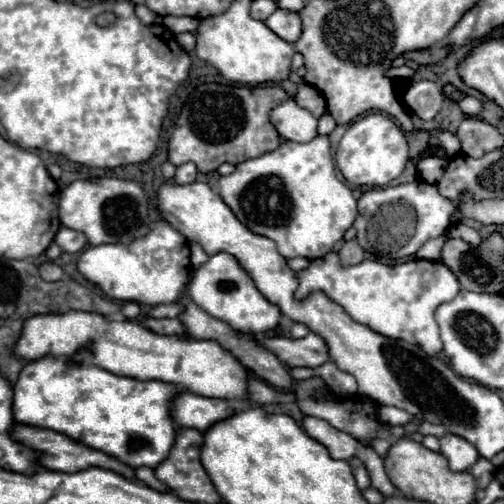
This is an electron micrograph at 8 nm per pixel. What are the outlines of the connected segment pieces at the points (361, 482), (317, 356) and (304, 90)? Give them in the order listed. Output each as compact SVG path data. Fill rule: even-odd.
M348 461L350 467L352 467L352 475L356 479L356 485L358 489L366 489L368 487L368 473L364 469L364 465L360 465L360 461Z
M308 333L302 339L290 339L290 337L256 337L258 345L274 353L286 367L318 367L326 363L328 349L322 337L316 333Z
M304 83L300 85L300 91L296 95L296 103L304 109L308 109L314 117L322 117L326 113L326 105L324 105L324 97L320 95L318 89L314 89L312 85Z

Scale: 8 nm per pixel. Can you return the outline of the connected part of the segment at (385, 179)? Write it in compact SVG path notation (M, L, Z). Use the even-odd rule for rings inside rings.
M368 115L358 119L348 127L344 137L340 139L338 153L336 153L336 165L352 185L370 185L370 187L382 187L388 185L392 179L396 179L408 161L408 145L402 135L402 131L384 115Z

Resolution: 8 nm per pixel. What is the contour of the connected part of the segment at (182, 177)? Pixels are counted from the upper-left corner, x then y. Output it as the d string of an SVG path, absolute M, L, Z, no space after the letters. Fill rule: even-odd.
M184 163L176 169L176 175L174 175L174 183L178 185L188 185L188 183L194 183L196 181L196 175L198 175L198 169L194 163Z

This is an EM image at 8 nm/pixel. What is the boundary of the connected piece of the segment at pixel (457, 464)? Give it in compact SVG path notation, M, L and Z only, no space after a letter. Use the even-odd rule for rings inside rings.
M444 435L440 439L440 445L442 445L440 453L448 459L448 467L454 473L468 471L480 459L480 455L476 453L476 447L468 445L468 441L464 441L462 437Z

